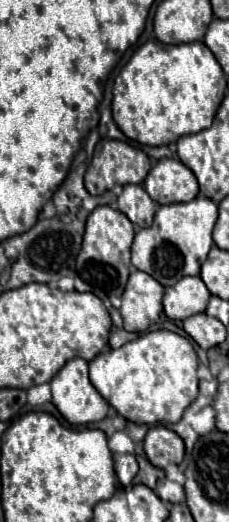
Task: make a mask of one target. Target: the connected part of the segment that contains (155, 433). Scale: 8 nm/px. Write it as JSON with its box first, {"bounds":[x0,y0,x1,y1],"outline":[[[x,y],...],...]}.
{"bounds":[144,426,184,470],"outline":[[[152,426],[144,438],[144,452],[152,466],[164,470],[166,466],[184,460],[184,442],[166,426]]]}

